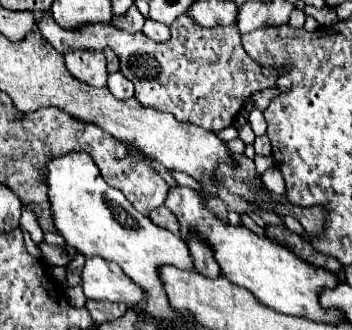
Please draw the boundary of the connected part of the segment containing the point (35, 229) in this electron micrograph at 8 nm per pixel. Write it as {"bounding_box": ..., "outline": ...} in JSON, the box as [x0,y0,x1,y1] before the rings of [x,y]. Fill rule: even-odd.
{"bounding_box":[20,209,44,243],"outline":[[[24,209],[24,211],[22,211],[20,227],[26,229],[26,231],[32,235],[32,241],[34,241],[34,243],[40,243],[40,241],[44,239],[44,233],[42,233],[42,229],[40,229],[40,225],[38,225],[38,217],[36,217],[34,211],[30,211],[30,209]]]}

